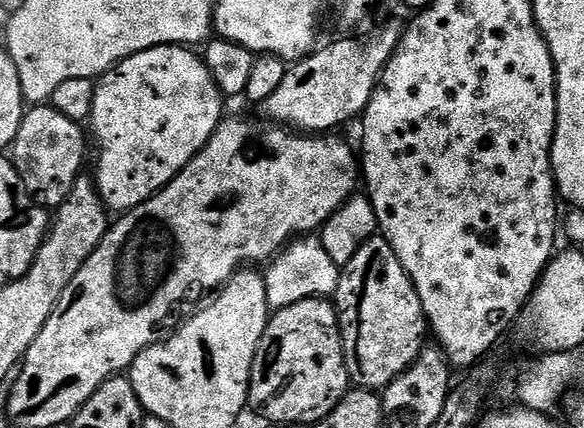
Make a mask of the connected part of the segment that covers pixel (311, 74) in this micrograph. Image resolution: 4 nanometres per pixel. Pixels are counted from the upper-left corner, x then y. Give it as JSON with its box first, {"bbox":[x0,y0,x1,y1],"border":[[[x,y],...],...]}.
{"bbox":[264,23,403,133],"border":[[[390,23],[387,27],[382,27],[379,31],[374,31],[366,40],[362,39],[338,39],[335,43],[319,46],[310,52],[304,59],[297,60],[287,70],[276,91],[264,102],[266,109],[265,118],[279,125],[285,125],[298,133],[330,133],[334,127],[342,127],[345,123],[350,123],[359,118],[365,111],[368,101],[378,84],[378,78],[388,65],[396,45],[400,41],[403,24]]]}

